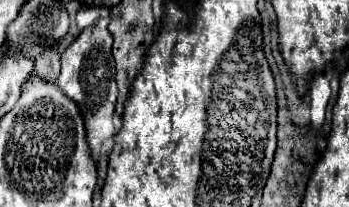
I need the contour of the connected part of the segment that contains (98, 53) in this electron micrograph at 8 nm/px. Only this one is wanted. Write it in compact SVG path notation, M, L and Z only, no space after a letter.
M109 17L97 19L91 27L83 29L79 37L63 51L61 55L61 73L57 77L57 85L81 107L81 115L85 119L89 147L93 159L99 165L99 185L105 181L107 173L107 159L99 157L103 139L115 135L115 127L111 121L115 103L117 103L117 81L115 81L115 59L113 59L113 35L109 33Z

